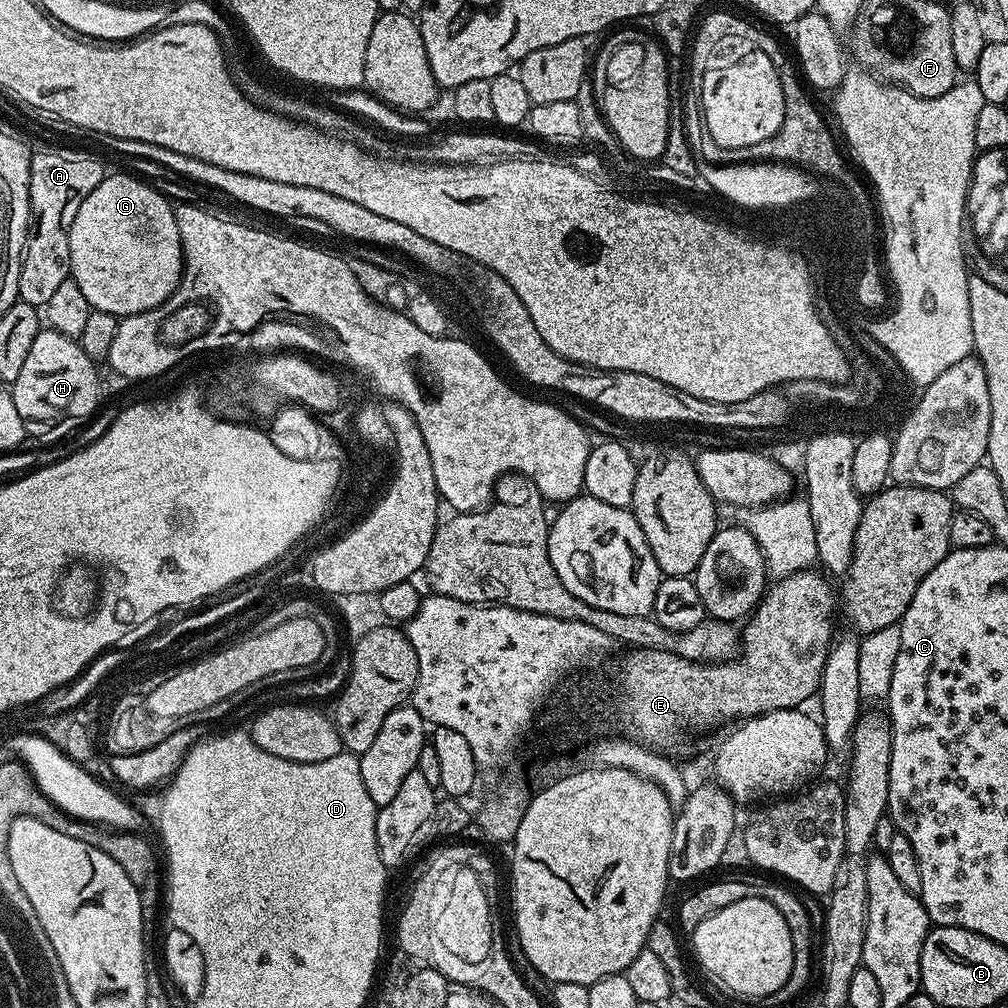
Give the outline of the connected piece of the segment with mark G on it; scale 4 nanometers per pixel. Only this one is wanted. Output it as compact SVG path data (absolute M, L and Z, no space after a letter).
M105 175L104 180L90 190L86 202L78 206L74 226L70 226L70 266L70 279L97 312L123 318L159 308L180 285L180 274L184 271L184 251L173 205L168 205L167 198L158 189L132 176Z

